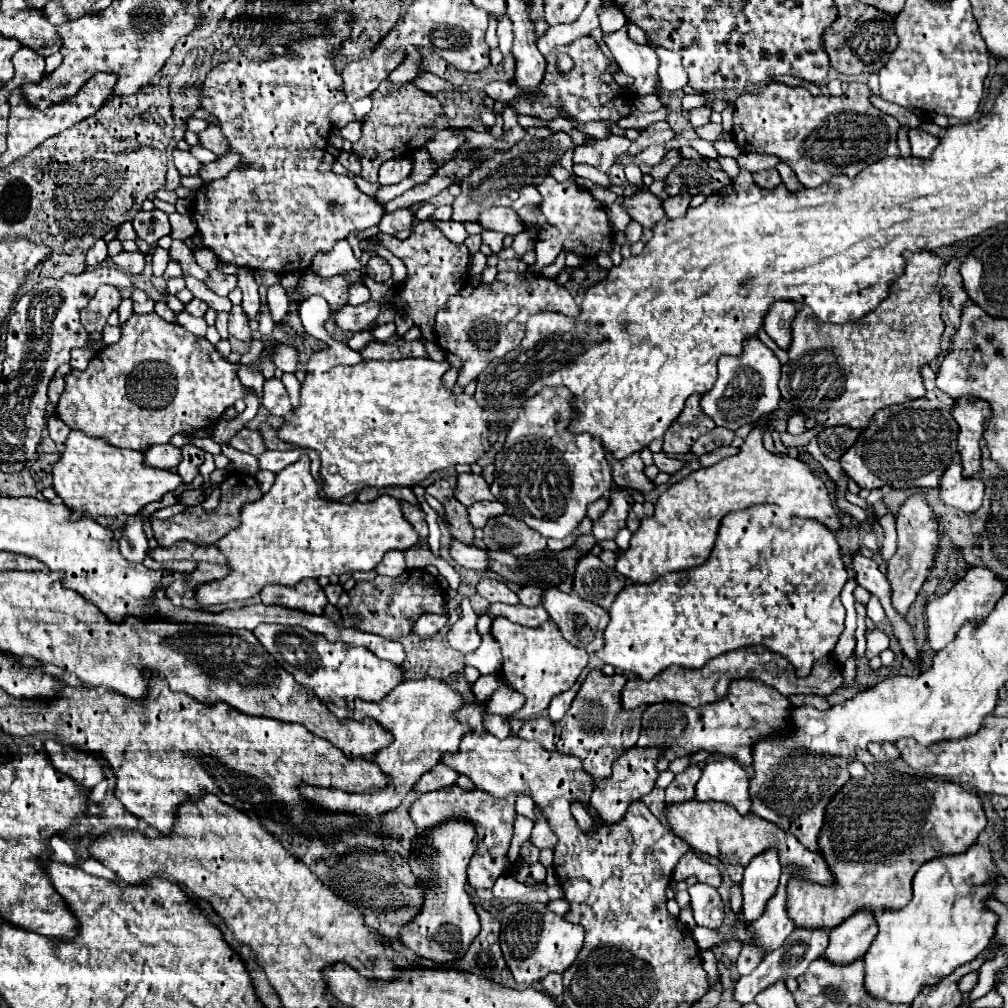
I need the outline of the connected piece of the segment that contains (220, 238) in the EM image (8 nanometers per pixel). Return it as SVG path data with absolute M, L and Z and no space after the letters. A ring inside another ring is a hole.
M338 9L338 13L334 11L330 17L324 19L326 25L322 27L322 33L320 35L310 35L310 37L300 37L300 39L292 39L286 47L284 47L284 53L272 53L268 55L266 59L260 59L260 61L250 61L250 59L242 59L242 61L226 61L226 63L218 63L204 79L202 87L198 87L198 99L200 99L200 107L206 109L208 113L212 113L216 119L218 119L218 129L226 135L228 139L228 147L230 151L228 153L236 153L240 155L240 163L222 179L216 179L216 181L210 181L210 183L204 183L198 191L196 191L196 197L194 197L194 219L196 219L196 231L202 239L202 245L206 249L212 249L214 255L218 257L218 261L224 261L224 263L232 263L232 265L248 265L252 269L270 269L270 271L276 271L280 275L284 273L302 273L304 269L308 269L308 265L312 263L312 257L318 253L318 251L330 251L334 247L336 241L340 239L346 239L346 235L350 231L356 231L356 229L368 229L368 227L374 227L380 223L382 215L384 215L384 205L376 203L374 197L370 195L364 195L356 183L348 177L348 175L338 175L334 171L318 171L318 167L322 165L322 159L324 159L324 153L326 153L326 145L328 145L328 137L330 137L330 131L332 131L332 121L328 117L330 109L344 101L344 91L342 91L342 81L340 81L340 75L336 71L336 65L334 65L334 57L336 53L340 51L340 45L344 45L350 37L352 37L352 15L348 11L342 11ZM330 201L338 203L334 209L330 209Z

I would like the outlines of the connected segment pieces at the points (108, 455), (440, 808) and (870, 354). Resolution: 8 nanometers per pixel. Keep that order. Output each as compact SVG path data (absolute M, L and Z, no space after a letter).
M70 431L60 461L52 467L52 487L70 509L70 519L80 517L118 517L136 515L144 505L160 501L166 493L182 485L182 477L172 471L152 469L142 463L140 451L120 449L104 439L88 437L82 431Z
M456 783L438 791L428 791L428 793L420 793L418 799L410 805L408 813L412 817L412 821L416 823L416 827L420 831L438 825L440 821L446 821L446 817L462 817L462 819L470 819L476 825L476 833L478 833L478 849L468 865L468 883L478 889L478 887L486 887L492 889L494 881L502 875L508 873L508 861L506 861L506 853L508 853L513 835L515 822L516 797L508 795L508 797L492 797L488 791L482 789L462 789Z
M906 251L904 253L904 259L906 259L906 267L904 267L904 273L892 281L890 285L890 291L888 291L888 297L884 301L880 301L880 305L866 313L864 317L860 317L858 321L848 321L848 323L842 323L842 325L836 325L836 323L824 323L820 319L814 317L812 309L802 305L800 311L796 313L792 325L790 325L790 333L792 333L792 343L788 347L788 357L790 361L786 365L782 365L782 379L780 379L780 393L782 393L782 401L788 403L788 407L794 411L794 413L802 413L806 419L814 419L816 425L812 429L804 429L804 433L800 435L790 435L788 431L780 433L780 439L786 447L806 447L822 429L826 429L828 425L846 425L850 429L864 429L864 425L868 425L868 421L872 419L872 415L882 409L882 407L890 407L890 405L896 405L896 403L906 403L906 401L912 401L912 399L920 399L924 397L926 389L924 389L924 383L922 383L922 377L920 377L920 367L930 363L938 351L940 351L940 335L944 331L944 321L940 317L942 309L940 309L940 291L936 289L938 285L938 271L942 267L942 259L938 259L936 255L932 255L930 251L920 251L920 253L912 253L912 251Z

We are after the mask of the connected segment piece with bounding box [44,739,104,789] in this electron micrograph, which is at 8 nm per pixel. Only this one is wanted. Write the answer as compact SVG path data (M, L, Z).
M46 739L44 741L44 749L52 761L52 765L68 775L70 779L74 779L80 787L90 789L94 787L98 781L102 781L102 767L98 765L98 761L94 757L90 757L88 753L76 749L76 747L66 747L56 743L54 739Z

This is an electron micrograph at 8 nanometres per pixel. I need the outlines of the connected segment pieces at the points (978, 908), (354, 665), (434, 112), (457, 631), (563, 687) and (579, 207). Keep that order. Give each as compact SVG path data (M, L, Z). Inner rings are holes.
M974 843L966 853L944 855L924 863L912 881L912 901L896 913L878 913L874 917L878 935L864 953L866 993L888 1003L912 1003L924 985L936 985L960 965L976 959L990 945L996 925L996 915L982 905L982 901L992 895L988 881L992 879L994 869L990 849L980 843Z
M260 623L254 629L256 639L266 647L266 651L280 663L294 679L312 689L316 697L330 709L332 715L338 719L348 719L354 709L354 699L362 701L380 701L386 697L402 679L402 671L398 665L378 659L364 647L346 647L344 643L330 643L320 633L312 633L304 627L290 627L290 625L274 625L274 623Z
M384 81L372 93L372 99L374 99L372 111L366 115L366 119L362 123L362 137L354 143L354 153L360 157L360 163L362 163L360 177L370 183L378 183L378 167L384 161L402 157L408 151L414 151L428 141L428 139L418 139L418 131L422 127L446 129L448 121L442 113L440 103L430 93L414 87L412 83L390 85Z
M468 598L462 600L461 611L462 617L448 631L448 643L450 643L450 647L454 647L462 653L470 653L480 645L480 635L476 633L478 615L472 611Z
M496 617L492 621L492 637L498 641L500 651L504 655L504 663L498 671L498 677L506 681L514 691L526 697L522 709L518 709L514 719L530 719L538 715L538 707L548 707L550 699L562 691L568 691L580 677L582 669L588 663L588 653L570 641L566 641L560 629L554 623L544 623L542 627L526 627L512 623L504 617Z
M546 177L544 183L538 185L538 191L542 193L540 209L546 215L548 223L536 241L536 263L534 263L536 271L542 271L544 267L552 265L560 249L576 251L584 257L594 257L598 251L610 253L612 231L608 225L608 217L604 213L604 207L586 189L578 187L574 181L558 183L554 177Z

